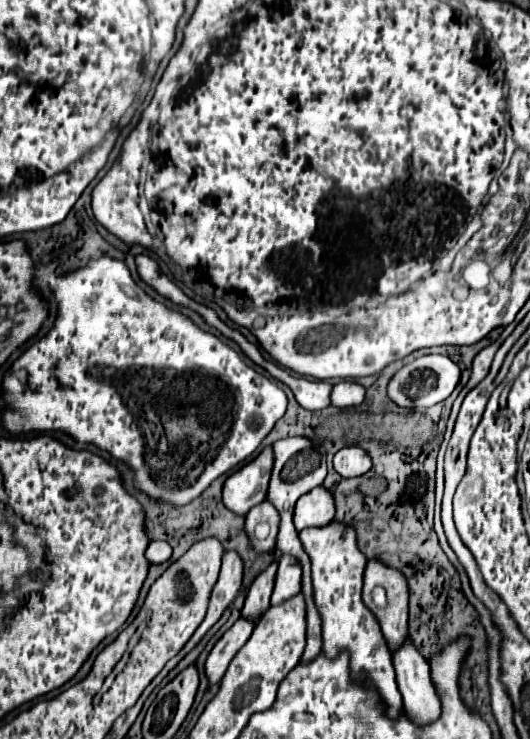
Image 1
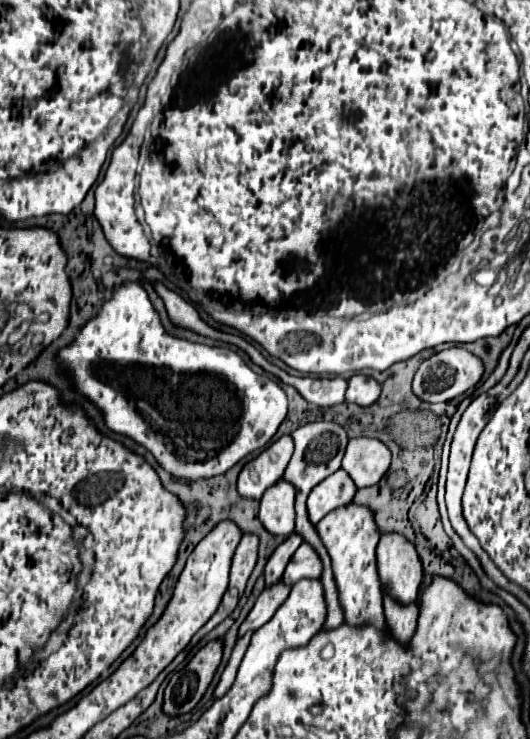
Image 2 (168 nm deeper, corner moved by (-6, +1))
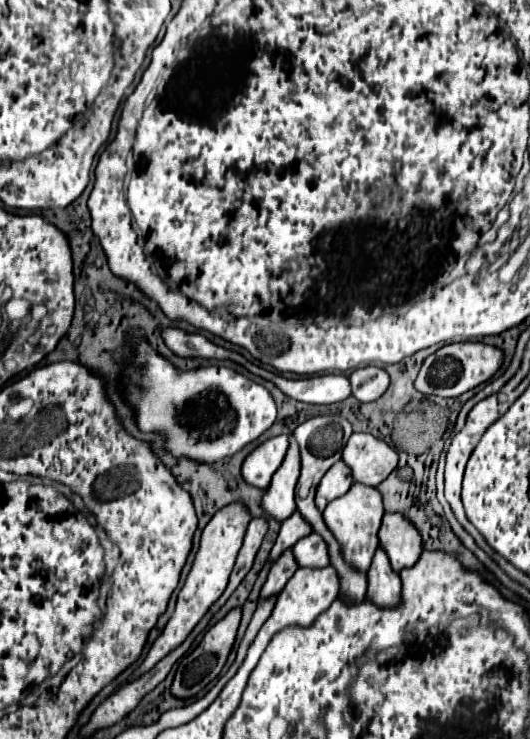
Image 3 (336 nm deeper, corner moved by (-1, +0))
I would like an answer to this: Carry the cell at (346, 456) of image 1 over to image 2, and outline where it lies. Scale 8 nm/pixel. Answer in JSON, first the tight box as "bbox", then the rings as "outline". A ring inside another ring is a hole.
{"bbox":[342,438,390,488],"outline":[[[354,438],[346,446],[342,470],[358,488],[376,484],[390,466],[390,450],[374,438]]]}

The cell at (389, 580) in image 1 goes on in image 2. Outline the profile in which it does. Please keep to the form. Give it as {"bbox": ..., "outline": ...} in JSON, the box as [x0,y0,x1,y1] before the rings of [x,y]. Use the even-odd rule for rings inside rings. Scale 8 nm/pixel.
{"bbox":[376,534,422,604],"outline":[[[382,534],[376,560],[382,592],[400,604],[416,602],[422,564],[418,564],[420,560],[414,546],[400,534]]]}

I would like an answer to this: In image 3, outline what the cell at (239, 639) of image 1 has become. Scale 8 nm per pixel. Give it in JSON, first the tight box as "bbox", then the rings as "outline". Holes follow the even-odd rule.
{"bbox":[261,549,299,599],"outline":[[[287,549],[283,551],[283,555],[279,559],[273,561],[271,565],[271,571],[269,571],[269,577],[261,589],[261,599],[269,597],[269,595],[275,595],[275,593],[281,593],[281,589],[285,587],[285,583],[293,577],[293,573],[299,569],[299,565],[295,563],[295,557],[293,557],[293,551]]]}

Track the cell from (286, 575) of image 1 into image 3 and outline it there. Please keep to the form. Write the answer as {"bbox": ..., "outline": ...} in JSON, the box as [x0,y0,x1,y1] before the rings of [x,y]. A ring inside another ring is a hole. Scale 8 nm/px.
{"bbox":[293,533,329,567],"outline":[[[311,533],[303,537],[299,543],[295,543],[293,553],[301,567],[327,567],[329,565],[327,545],[323,537],[317,533]]]}

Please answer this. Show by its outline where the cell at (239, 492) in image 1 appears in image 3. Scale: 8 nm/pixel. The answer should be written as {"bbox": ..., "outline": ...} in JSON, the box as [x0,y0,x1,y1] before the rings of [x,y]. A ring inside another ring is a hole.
{"bbox":[241,435,287,489],"outline":[[[287,435],[267,439],[257,449],[253,449],[243,461],[243,469],[241,469],[243,479],[253,487],[267,489],[285,453],[287,453]]]}

